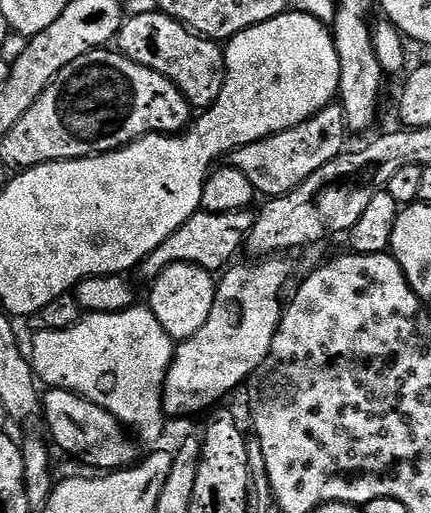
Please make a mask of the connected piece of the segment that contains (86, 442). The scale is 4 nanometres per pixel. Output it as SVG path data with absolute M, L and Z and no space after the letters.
M67 389L45 390L40 401L40 413L46 416L49 440L59 445L70 457L91 465L94 471L117 471L133 466L139 460L135 438L104 407L84 399Z

